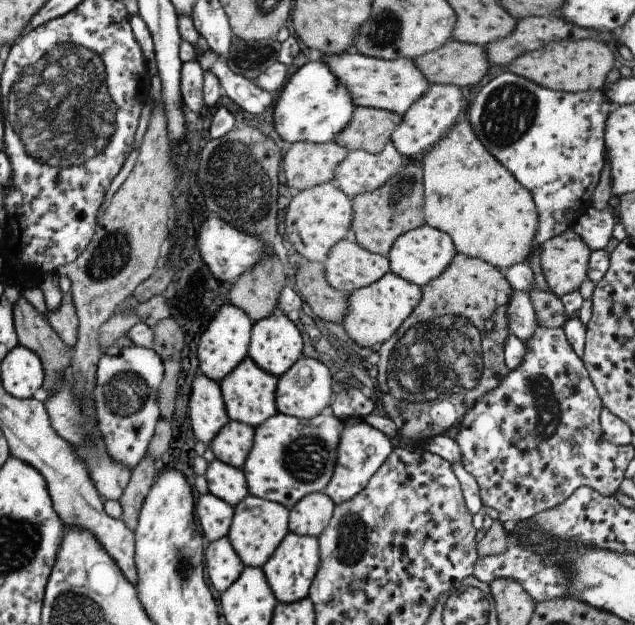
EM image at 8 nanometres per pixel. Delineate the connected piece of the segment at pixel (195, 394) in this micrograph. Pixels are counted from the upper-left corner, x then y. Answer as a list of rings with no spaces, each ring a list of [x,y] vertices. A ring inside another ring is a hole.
[[[203,374],[192,378],[187,407],[192,433],[205,445],[229,420],[218,383]]]

